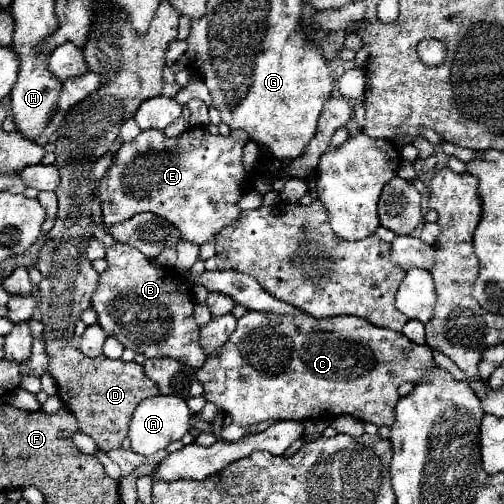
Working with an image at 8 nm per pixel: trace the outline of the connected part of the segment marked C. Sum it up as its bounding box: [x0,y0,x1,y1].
[197,312,433,434]

